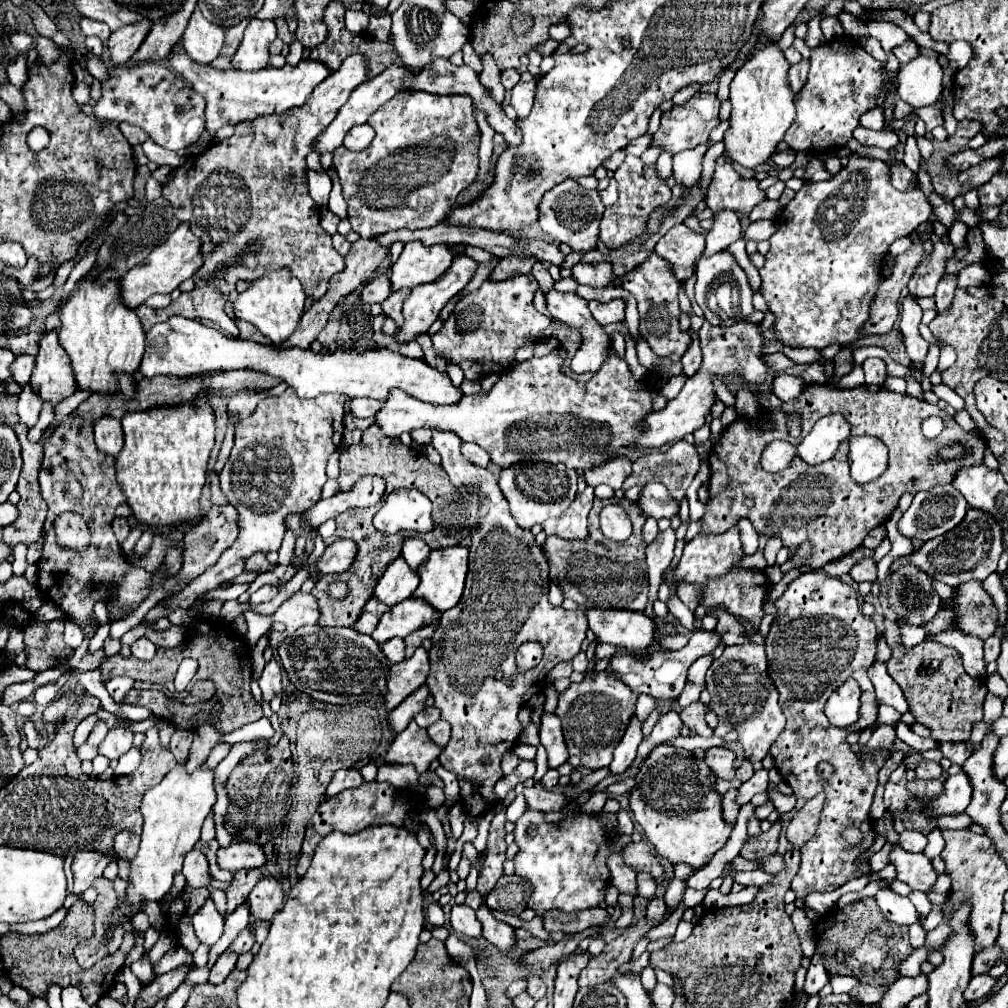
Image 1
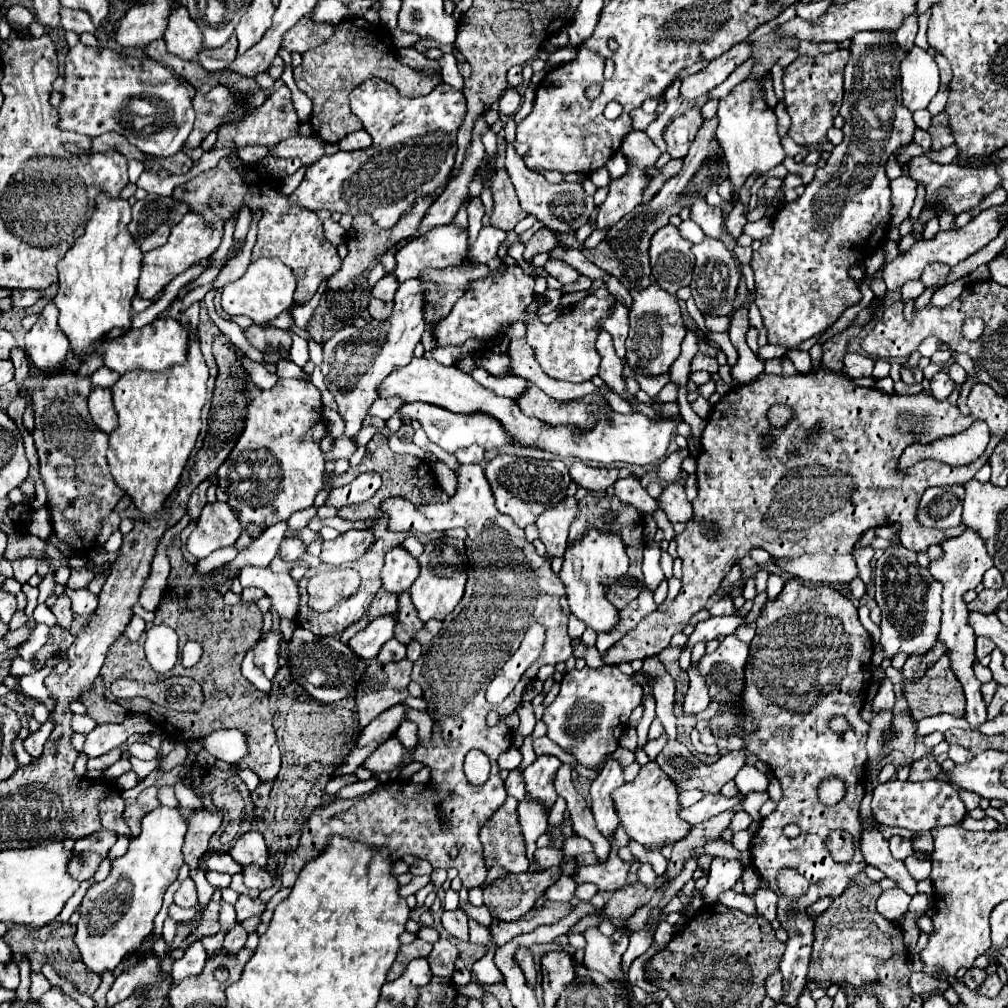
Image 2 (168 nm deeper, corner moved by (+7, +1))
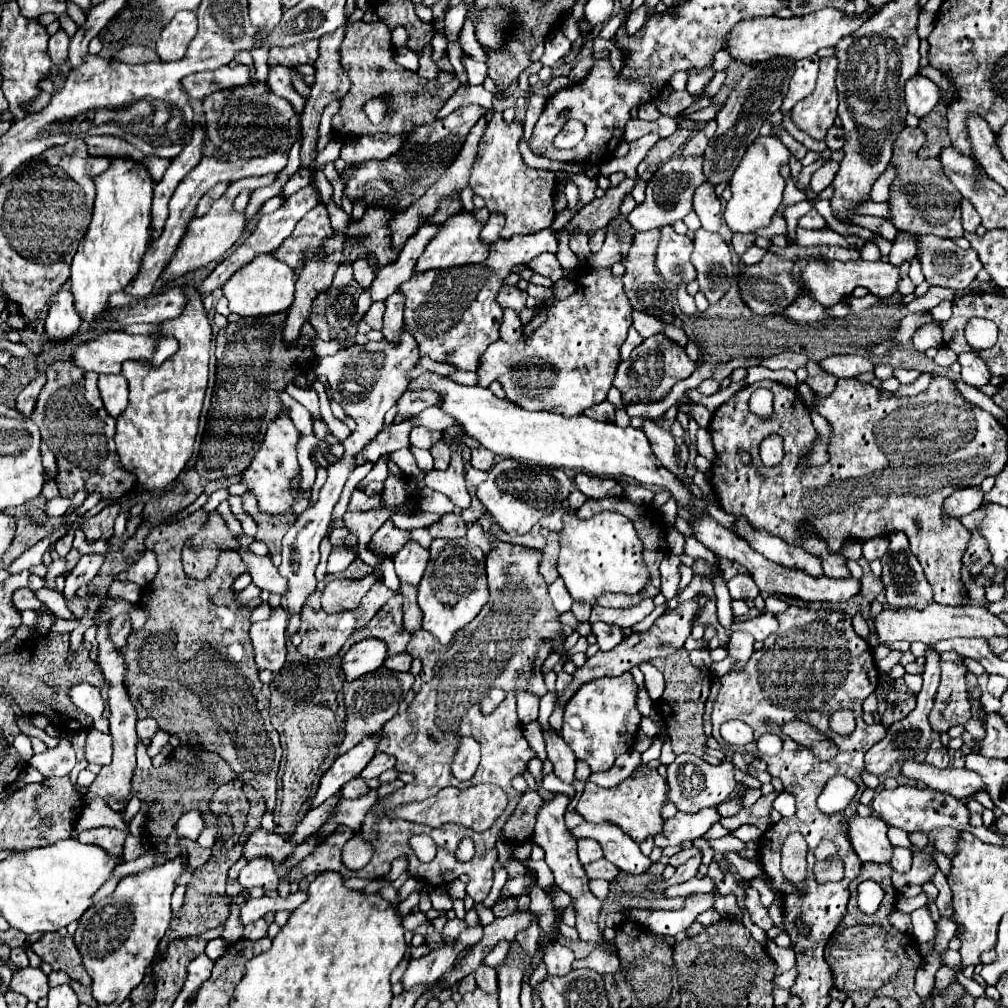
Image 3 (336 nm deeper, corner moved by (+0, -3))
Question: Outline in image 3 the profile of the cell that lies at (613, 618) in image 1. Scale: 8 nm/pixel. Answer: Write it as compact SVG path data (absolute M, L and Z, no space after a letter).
M572 512L564 516L564 528L560 532L560 558L558 572L566 582L566 588L576 602L584 602L596 606L598 598L610 592L630 592L636 594L650 581L650 573L642 560L642 542L636 536L632 522L618 512L602 512L594 514L588 520L578 520Z

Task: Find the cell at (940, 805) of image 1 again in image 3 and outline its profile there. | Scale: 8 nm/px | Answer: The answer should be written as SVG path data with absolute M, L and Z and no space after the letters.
M898 786L894 790L880 790L872 800L872 810L888 824L906 832L932 832L936 828L950 826L958 832L970 832L983 842L1004 846L1001 838L986 827L970 826L970 810L952 794L944 794L932 788L916 788L916 786Z

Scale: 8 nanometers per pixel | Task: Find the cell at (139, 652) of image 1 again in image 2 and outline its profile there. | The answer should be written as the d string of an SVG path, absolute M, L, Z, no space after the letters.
M133 616L133 620L131 620L129 626L125 628L125 636L127 636L131 642L135 642L135 640L139 640L139 636L143 634L143 630L145 630L145 620L139 618L139 616Z

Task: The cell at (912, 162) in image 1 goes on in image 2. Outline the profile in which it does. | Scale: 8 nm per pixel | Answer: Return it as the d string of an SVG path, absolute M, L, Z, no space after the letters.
M897 178L891 180L891 226L899 228L899 224L903 220L909 218L909 210L913 208L913 200L915 200L915 182L911 178Z

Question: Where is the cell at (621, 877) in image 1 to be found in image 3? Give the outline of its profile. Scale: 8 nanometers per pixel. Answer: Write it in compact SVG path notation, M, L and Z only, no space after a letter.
M550 728L548 734L544 734L546 740L546 752L548 760L554 764L554 774L566 782L574 784L574 768L576 768L576 756L568 748L568 744Z

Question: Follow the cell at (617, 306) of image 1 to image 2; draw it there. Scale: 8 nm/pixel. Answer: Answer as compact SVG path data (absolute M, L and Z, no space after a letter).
M615 304L615 312L605 318L603 328L613 336L613 346L615 346L615 354L619 358L625 358L625 340L627 340L627 330L629 330L629 312L623 304Z

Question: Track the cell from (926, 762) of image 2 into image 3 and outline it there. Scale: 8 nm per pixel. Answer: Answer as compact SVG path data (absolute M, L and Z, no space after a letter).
M932 742L928 748L928 754L926 754L926 764L936 766L936 768L946 768L948 762L950 762L948 750L940 742Z

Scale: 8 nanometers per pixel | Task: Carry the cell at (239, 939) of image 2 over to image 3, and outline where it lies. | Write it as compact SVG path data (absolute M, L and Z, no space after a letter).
M260 918L260 920L244 926L244 938L246 940L260 940L262 936L266 936L266 930L268 930L268 924Z

